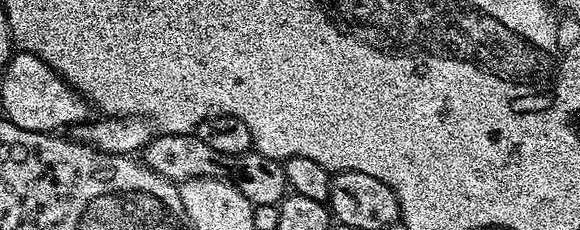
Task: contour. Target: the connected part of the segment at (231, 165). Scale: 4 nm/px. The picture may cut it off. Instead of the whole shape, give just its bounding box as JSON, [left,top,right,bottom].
[142,133,288,205]

